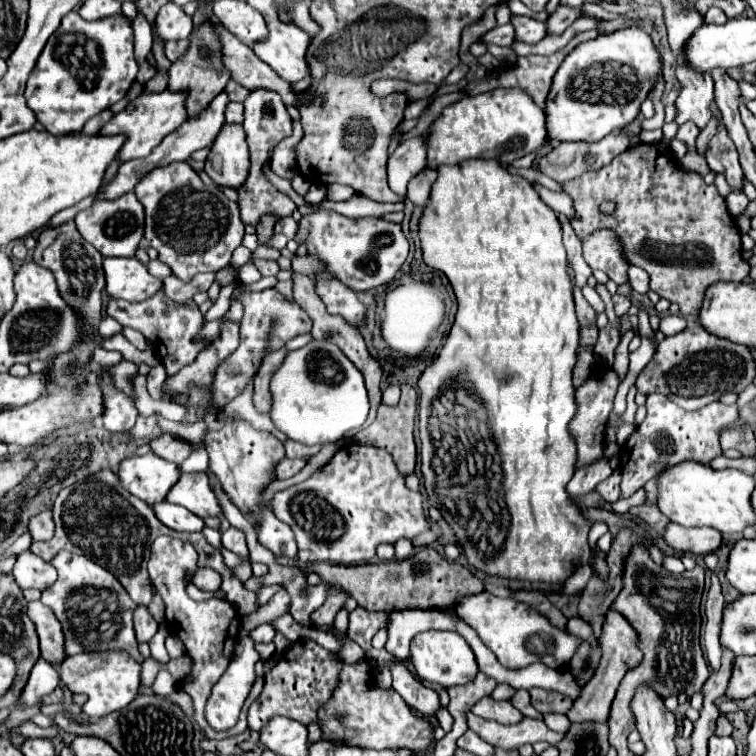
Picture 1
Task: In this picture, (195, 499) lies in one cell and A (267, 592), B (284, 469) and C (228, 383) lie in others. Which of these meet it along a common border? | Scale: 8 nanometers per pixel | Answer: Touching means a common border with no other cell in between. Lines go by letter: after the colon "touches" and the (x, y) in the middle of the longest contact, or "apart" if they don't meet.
A: apart
B: apart
C: apart

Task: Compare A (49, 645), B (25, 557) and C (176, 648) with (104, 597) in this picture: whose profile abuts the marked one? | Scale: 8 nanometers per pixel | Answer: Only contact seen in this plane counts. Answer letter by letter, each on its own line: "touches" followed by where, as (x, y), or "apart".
A: touches (59, 623)
B: touches (56, 575)
C: apart

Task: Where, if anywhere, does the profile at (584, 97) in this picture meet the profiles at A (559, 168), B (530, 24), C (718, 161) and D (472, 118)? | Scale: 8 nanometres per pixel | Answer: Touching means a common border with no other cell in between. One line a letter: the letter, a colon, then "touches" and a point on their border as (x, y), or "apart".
A: touches (591, 142)
B: apart
C: apart
D: touches (545, 124)

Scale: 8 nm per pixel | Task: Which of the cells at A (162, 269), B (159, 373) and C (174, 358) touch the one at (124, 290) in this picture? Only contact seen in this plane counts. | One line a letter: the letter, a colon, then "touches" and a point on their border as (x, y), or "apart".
A: touches (152, 274)
B: apart
C: touches (138, 301)

